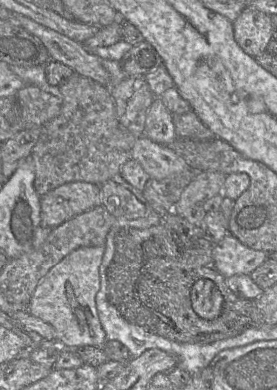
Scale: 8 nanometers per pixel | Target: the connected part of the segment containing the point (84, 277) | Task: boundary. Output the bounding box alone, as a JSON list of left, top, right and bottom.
[28,245,106,348]

